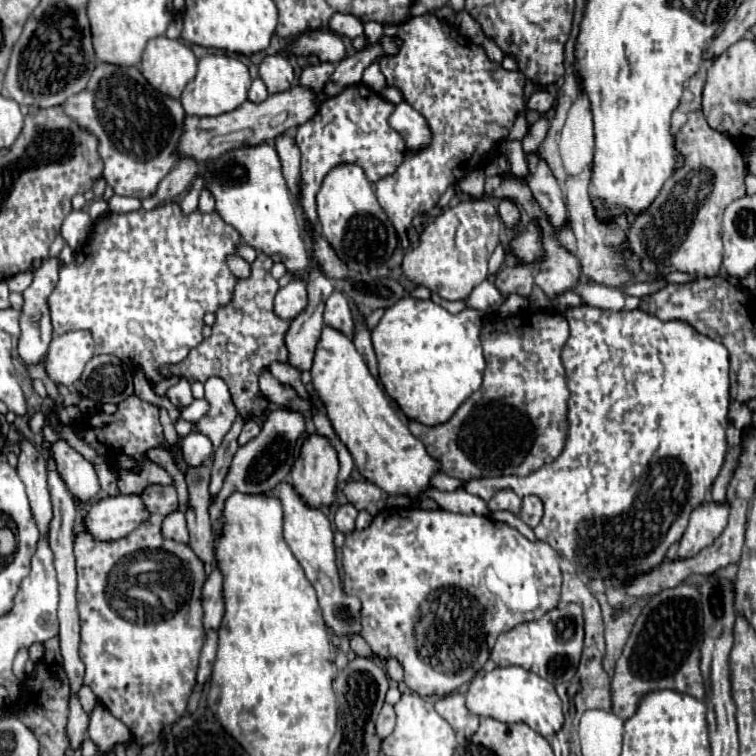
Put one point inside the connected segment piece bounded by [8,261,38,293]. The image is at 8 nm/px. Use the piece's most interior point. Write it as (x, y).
(18, 283)

